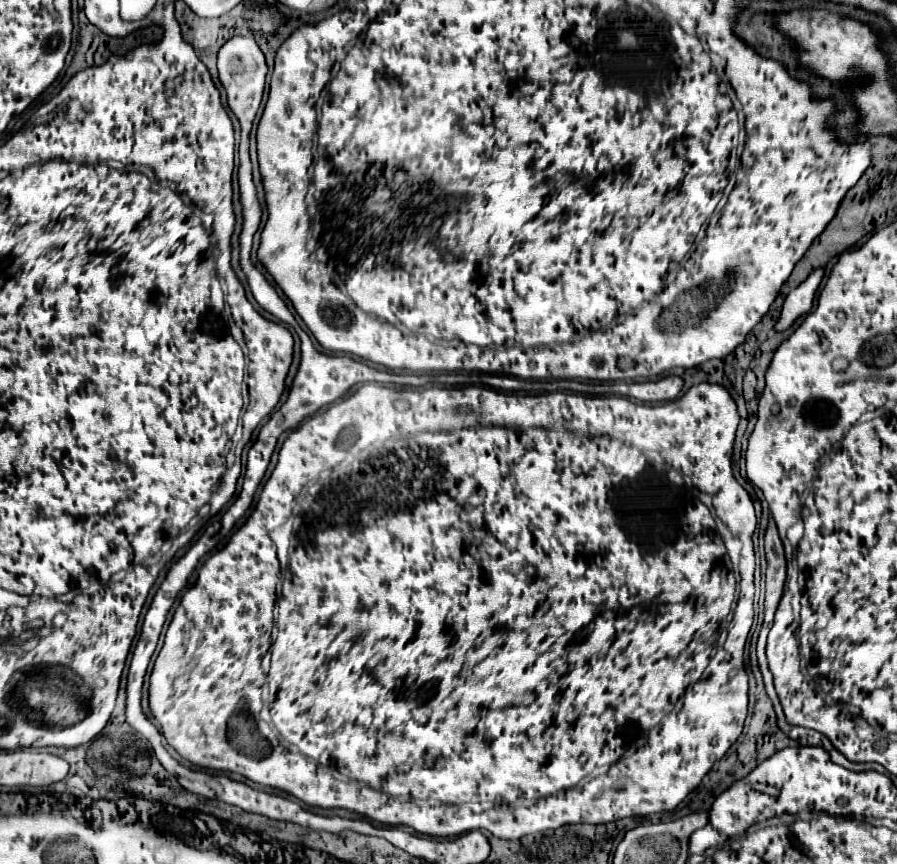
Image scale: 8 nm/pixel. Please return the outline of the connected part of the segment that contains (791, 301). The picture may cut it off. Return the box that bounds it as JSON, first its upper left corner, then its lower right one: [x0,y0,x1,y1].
[775,267,825,331]

